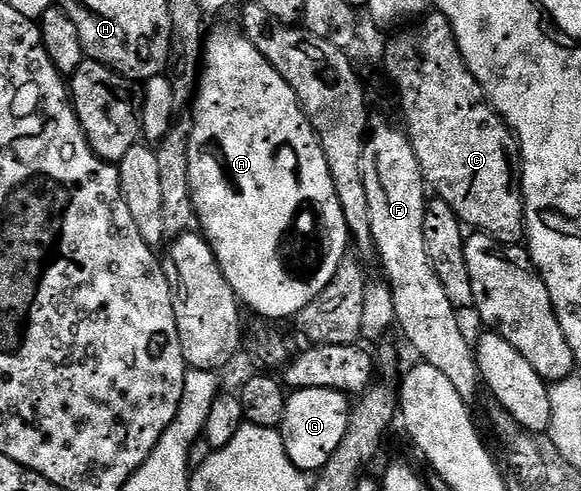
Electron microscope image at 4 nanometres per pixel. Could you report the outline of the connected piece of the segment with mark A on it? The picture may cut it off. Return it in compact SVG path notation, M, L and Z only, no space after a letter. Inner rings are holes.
M210 30L203 44L203 66L191 118L189 176L193 204L200 230L213 244L223 277L227 277L238 300L265 319L302 314L335 277L335 269L347 257L351 236L327 169L327 157L297 94L240 30ZM301 199L313 199L321 207L331 240L325 271L309 283L293 283L277 263L277 238Z

